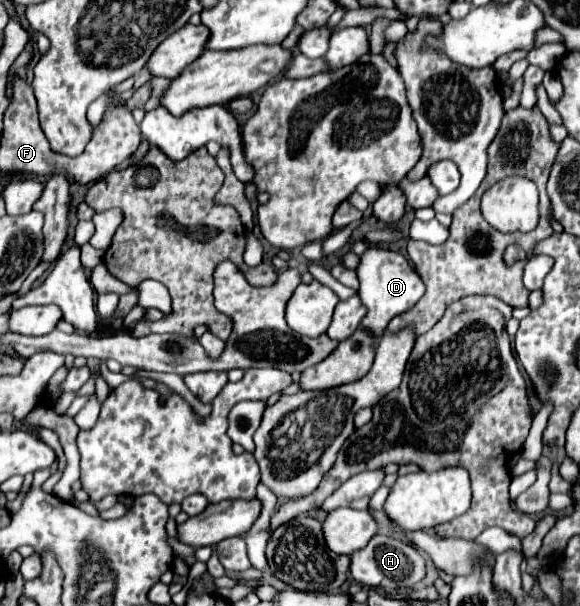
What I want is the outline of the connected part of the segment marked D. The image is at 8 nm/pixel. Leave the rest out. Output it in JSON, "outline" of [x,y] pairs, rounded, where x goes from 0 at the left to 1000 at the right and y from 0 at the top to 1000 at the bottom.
{"outline":[[[634,406],[628,413],[628,419],[621,419],[621,436],[614,442],[614,452],[621,462],[621,479],[617,479],[621,495],[634,508],[634,518],[624,528],[624,538],[641,545],[648,554],[652,554],[652,548],[659,551],[666,545],[669,531],[679,521],[717,505],[717,498],[731,485],[731,469],[728,469],[724,455],[714,449],[714,442],[707,439],[707,432],[693,419],[676,416],[676,413]]]}

